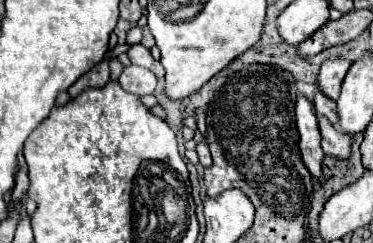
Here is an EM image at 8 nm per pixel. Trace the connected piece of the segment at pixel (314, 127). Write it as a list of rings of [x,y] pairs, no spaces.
[[[298,95],[296,99],[296,125],[300,133],[302,161],[306,163],[314,179],[318,179],[322,175],[322,157],[324,157],[324,151],[320,145],[322,135],[320,135],[318,119],[314,113],[314,103],[304,95]]]

